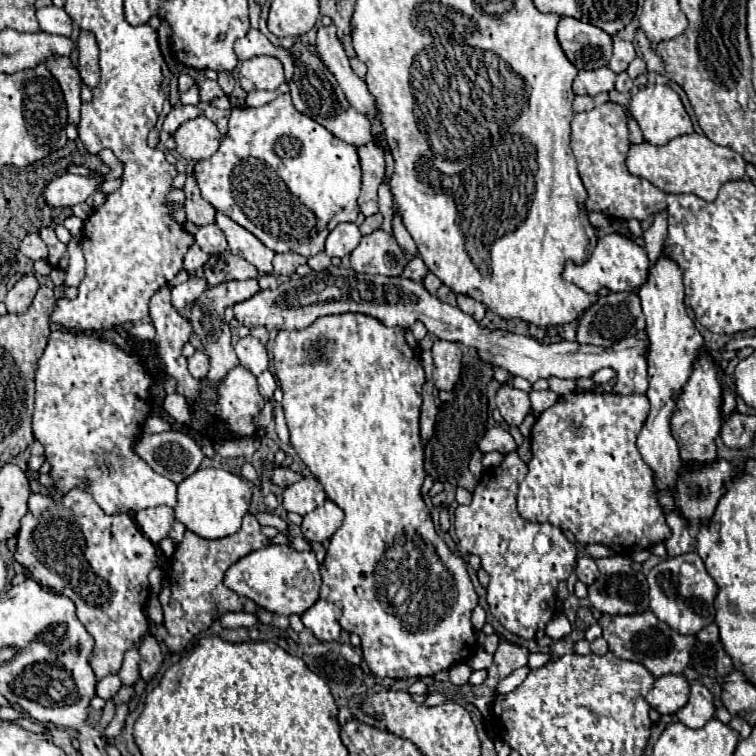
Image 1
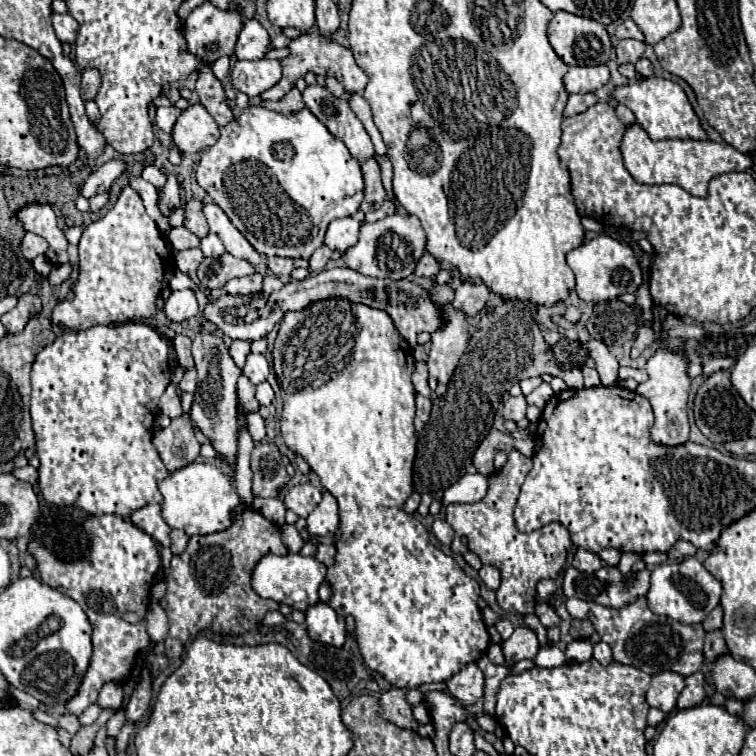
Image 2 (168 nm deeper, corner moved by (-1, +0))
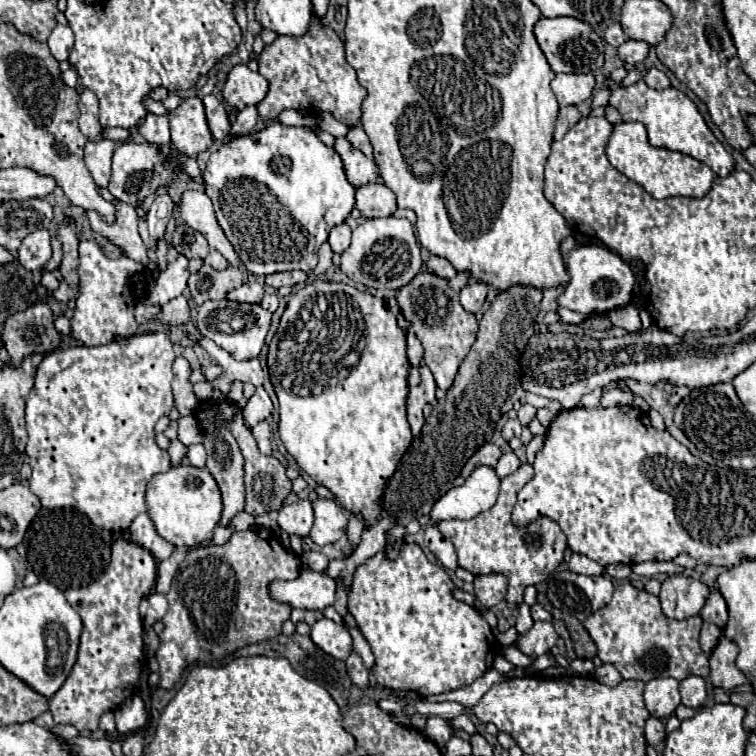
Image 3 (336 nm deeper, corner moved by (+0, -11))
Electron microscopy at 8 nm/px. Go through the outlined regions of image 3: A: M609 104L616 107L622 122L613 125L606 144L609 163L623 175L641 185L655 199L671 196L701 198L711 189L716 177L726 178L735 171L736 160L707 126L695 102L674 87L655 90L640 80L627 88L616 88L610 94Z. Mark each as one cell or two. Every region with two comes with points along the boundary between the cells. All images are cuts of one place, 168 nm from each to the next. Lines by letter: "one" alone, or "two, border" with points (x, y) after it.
A: two, border (622, 121), (639, 121), (653, 145), (690, 155), (704, 163), (716, 176)

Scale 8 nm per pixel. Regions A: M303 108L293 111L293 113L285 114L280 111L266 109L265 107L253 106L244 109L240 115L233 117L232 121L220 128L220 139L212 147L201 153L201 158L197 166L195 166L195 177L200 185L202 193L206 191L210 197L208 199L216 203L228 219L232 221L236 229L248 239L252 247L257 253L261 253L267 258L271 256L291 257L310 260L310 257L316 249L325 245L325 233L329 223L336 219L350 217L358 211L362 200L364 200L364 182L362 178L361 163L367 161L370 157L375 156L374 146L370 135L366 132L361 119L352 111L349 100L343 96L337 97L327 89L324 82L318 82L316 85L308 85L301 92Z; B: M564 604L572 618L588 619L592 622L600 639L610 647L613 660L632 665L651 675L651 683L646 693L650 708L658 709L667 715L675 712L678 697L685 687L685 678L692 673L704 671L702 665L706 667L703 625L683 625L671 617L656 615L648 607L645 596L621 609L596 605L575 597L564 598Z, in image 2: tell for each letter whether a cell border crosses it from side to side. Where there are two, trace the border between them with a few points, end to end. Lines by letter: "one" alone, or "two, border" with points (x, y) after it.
A: two, border (303, 108), (307, 108), (339, 138), (360, 164)
B: two, border (651, 676), (656, 672), (672, 670), (685, 677)

